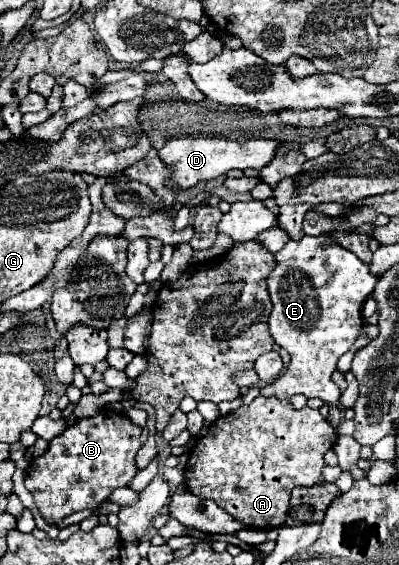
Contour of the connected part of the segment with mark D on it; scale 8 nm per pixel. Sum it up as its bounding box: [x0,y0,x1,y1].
[158,137,282,187]

